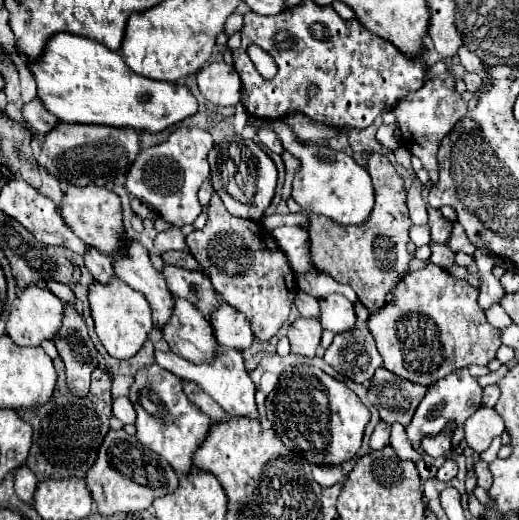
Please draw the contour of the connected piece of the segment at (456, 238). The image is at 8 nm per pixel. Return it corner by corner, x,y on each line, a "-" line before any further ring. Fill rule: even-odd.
454,223
454,227
452,227
452,233
450,233
450,239
448,239
448,243
446,243
452,251
464,252
468,255
473,255
476,247
468,241
468,237
466,237
466,233
464,233
464,229
458,225
458,223

